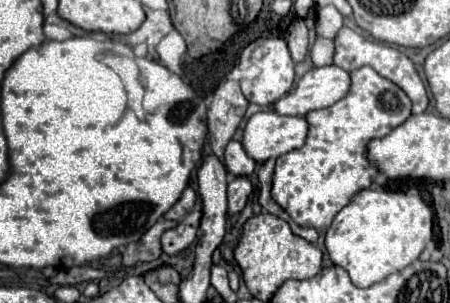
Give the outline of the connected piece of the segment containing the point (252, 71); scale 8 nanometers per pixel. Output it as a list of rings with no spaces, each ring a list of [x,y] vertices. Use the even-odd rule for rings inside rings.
[[[260,37],[260,39],[252,41],[242,51],[238,67],[242,71],[240,87],[242,87],[244,97],[250,103],[256,103],[260,107],[274,105],[280,97],[290,93],[290,89],[294,85],[294,61],[290,57],[290,49],[288,49],[288,43],[284,37]]]

